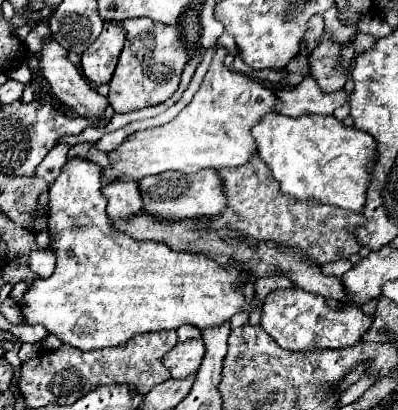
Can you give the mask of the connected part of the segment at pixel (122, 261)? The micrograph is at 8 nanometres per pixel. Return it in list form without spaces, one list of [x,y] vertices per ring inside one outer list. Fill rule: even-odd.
[[[82,158],[70,160],[50,186],[48,232],[50,248],[56,252],[56,270],[50,278],[34,280],[28,286],[20,302],[24,324],[42,324],[48,334],[56,336],[60,342],[80,350],[94,350],[124,344],[136,334],[176,330],[182,324],[192,324],[200,330],[218,326],[242,310],[244,290],[234,290],[238,276],[246,274],[242,268],[234,264],[222,268],[204,254],[176,252],[166,244],[138,242],[124,232],[116,232],[106,214],[106,204],[108,200],[102,196],[100,166]]]

